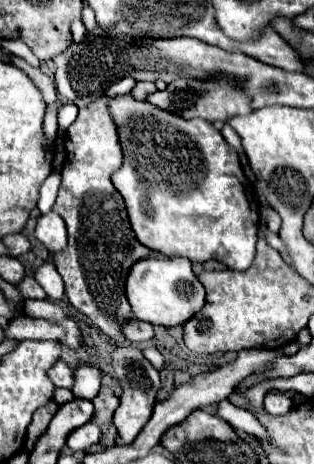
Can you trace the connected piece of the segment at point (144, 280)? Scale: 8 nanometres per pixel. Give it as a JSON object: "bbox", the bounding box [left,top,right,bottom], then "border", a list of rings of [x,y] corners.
{"bbox":[126,256,204,326],"border":[[[150,256],[138,260],[126,280],[126,296],[138,320],[158,326],[186,324],[204,306],[204,286],[192,272],[192,262],[180,256]]]}

